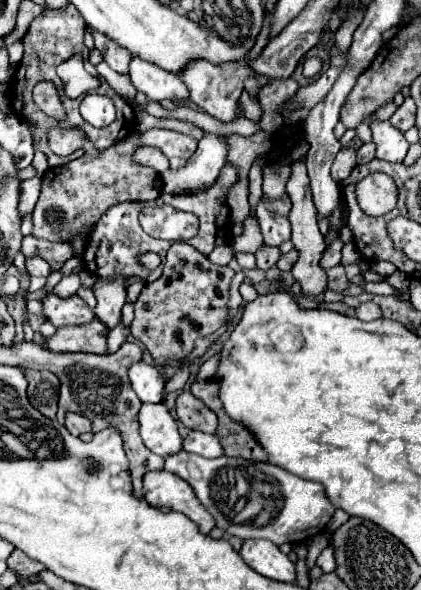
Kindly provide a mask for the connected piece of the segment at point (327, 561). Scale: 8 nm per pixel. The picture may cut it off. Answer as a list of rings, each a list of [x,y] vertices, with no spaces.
[[[327,546],[319,558],[315,560],[315,566],[319,566],[323,572],[333,572],[335,570],[335,556],[333,556],[333,548]]]

